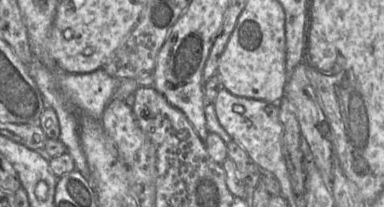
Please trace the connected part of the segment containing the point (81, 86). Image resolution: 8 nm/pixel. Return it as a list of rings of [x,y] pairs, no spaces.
[[[35,58],[28,65],[28,73],[42,95],[45,108],[50,107],[57,114],[60,125],[59,140],[66,146],[67,153],[73,158],[75,169],[92,185],[92,175],[79,137],[79,116],[87,115],[95,120],[101,120],[104,109],[113,98],[119,80],[121,79],[111,77],[103,68],[84,74],[72,74],[64,71],[50,72]]]

